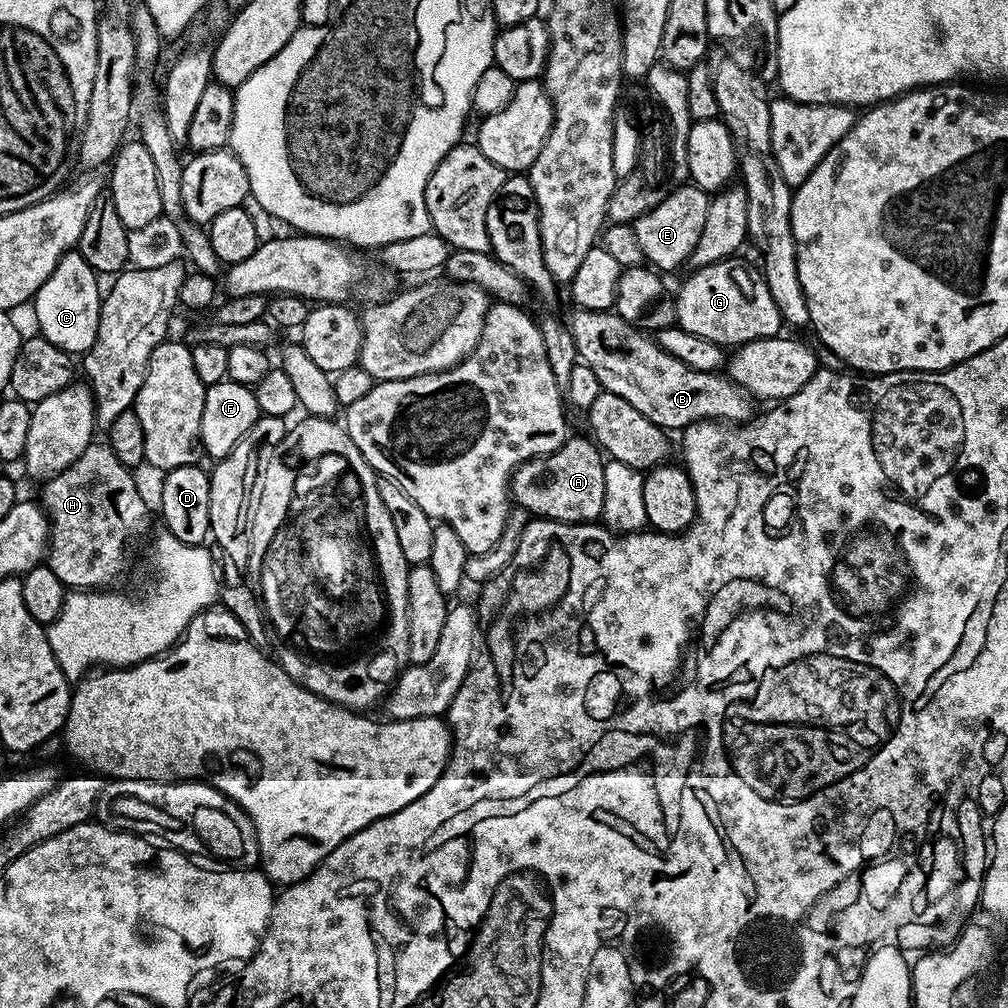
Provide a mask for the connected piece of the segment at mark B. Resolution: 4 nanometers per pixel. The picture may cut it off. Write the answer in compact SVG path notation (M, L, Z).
M581 308L573 313L566 325L573 336L579 363L594 370L603 391L626 398L638 414L646 414L660 428L683 430L702 420L735 426L753 419L753 397L727 375L690 370L686 362L666 354L647 331L628 324L615 311L591 312Z

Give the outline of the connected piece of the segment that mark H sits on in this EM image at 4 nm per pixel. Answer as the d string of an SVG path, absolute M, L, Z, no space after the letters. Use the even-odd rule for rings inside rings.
M93 442L88 445L86 450L82 450L82 454L70 466L66 466L66 470L62 470L57 476L51 476L49 480L43 481L44 500L42 499L42 507L48 516L48 526L50 529L50 539L46 549L46 566L50 570L54 570L54 574L58 574L58 578L62 581L65 589L68 590L108 590L120 580L120 575L128 568L128 544L135 542L139 536L144 536L148 532L148 504L144 501L144 496L140 493L140 488L136 485L133 469L127 468L122 462L118 462L118 454L114 454L114 450L108 447L104 442Z

